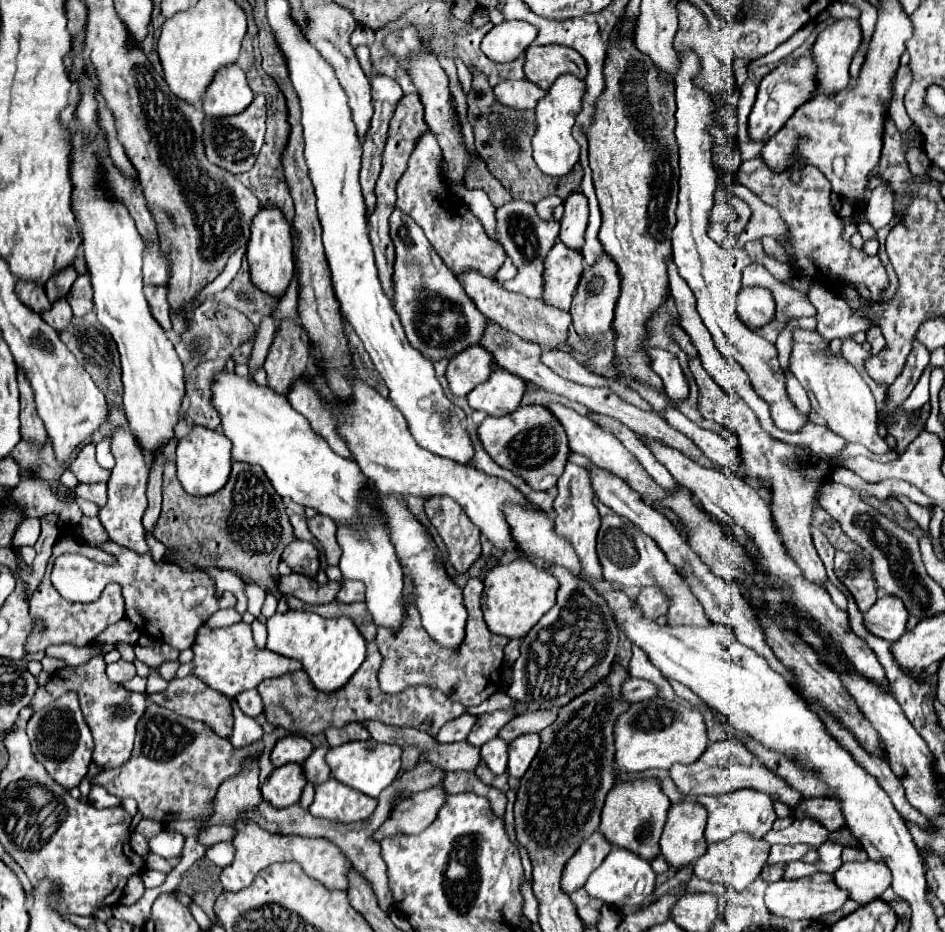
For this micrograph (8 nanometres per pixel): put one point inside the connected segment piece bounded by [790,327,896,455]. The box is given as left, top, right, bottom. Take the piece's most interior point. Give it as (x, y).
(837, 392)

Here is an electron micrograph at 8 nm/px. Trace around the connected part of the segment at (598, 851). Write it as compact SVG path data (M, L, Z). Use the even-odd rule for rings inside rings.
M594 831L588 841L580 845L580 849L572 855L572 859L564 867L562 875L562 887L566 893L572 893L580 887L584 887L588 875L604 861L604 857L610 853L612 845L604 839L600 831Z

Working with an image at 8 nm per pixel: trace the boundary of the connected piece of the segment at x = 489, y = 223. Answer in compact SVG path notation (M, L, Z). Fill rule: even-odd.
M452 185L452 191L456 191L456 195L460 195L460 199L466 201L470 211L484 225L486 233L496 241L498 239L498 233L496 233L496 227L494 227L496 225L496 209L490 203L488 195L482 189L466 189L466 187L458 187L458 185Z

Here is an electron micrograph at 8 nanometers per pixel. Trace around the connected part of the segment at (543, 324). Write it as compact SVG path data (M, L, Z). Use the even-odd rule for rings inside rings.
M470 271L468 275L460 275L458 277L460 283L464 285L466 295L476 303L478 311L482 315L486 315L492 323L500 325L506 331L516 333L518 337L532 341L540 347L558 347L568 339L568 327L570 327L570 313L556 309L548 303L544 303L542 299L530 299L518 293L510 293L506 289L502 289L502 285L498 285L498 281L486 279L482 277L478 271Z

